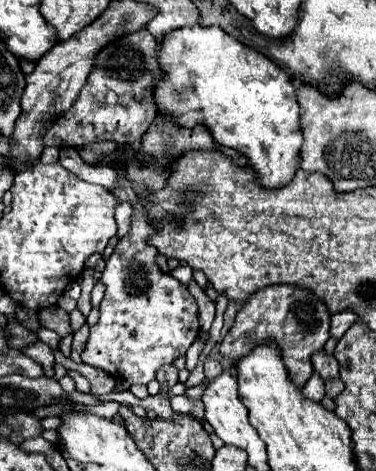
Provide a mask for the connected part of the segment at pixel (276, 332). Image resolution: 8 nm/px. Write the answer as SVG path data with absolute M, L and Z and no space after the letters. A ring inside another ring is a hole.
M270 286L252 294L242 310L236 316L234 326L224 336L220 344L220 352L226 358L238 362L240 356L246 356L258 342L272 340L282 350L282 360L288 368L290 380L296 386L304 386L314 372L310 356L324 348L326 340L330 338L330 312L320 298L316 298L310 290L300 286Z

